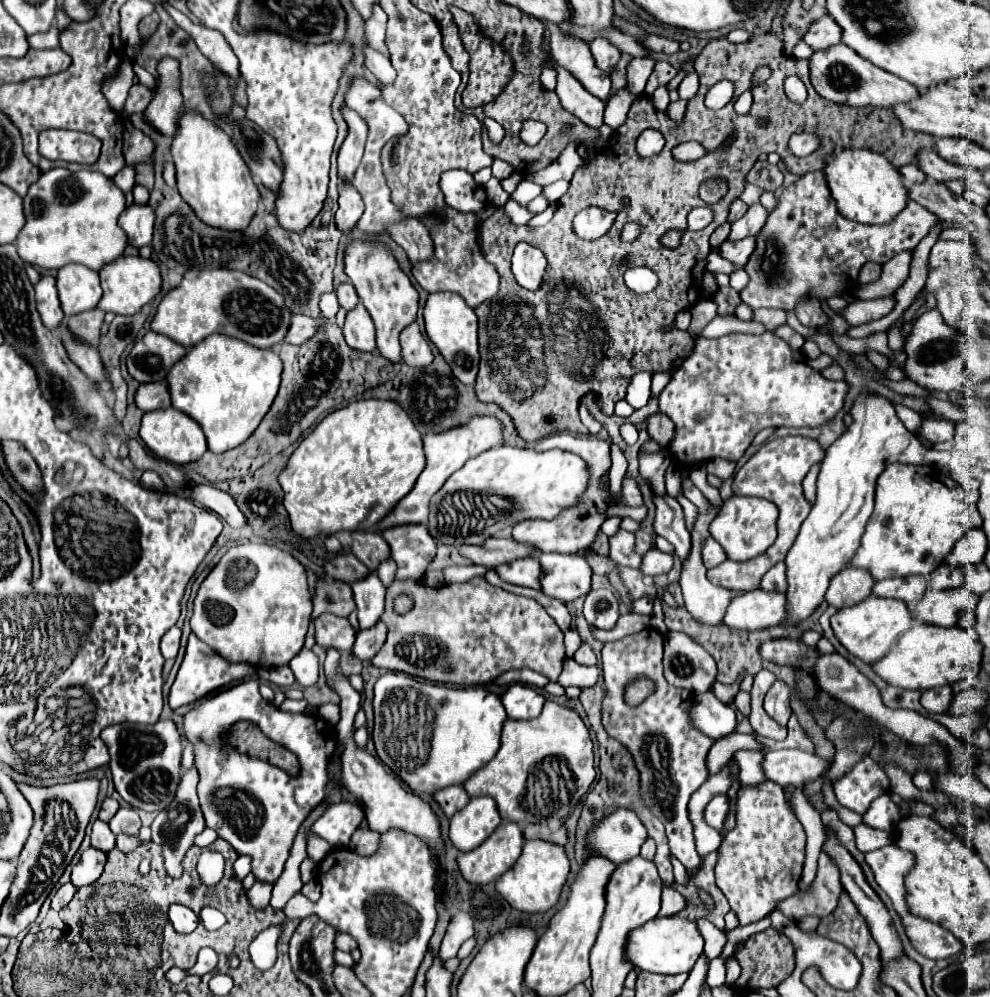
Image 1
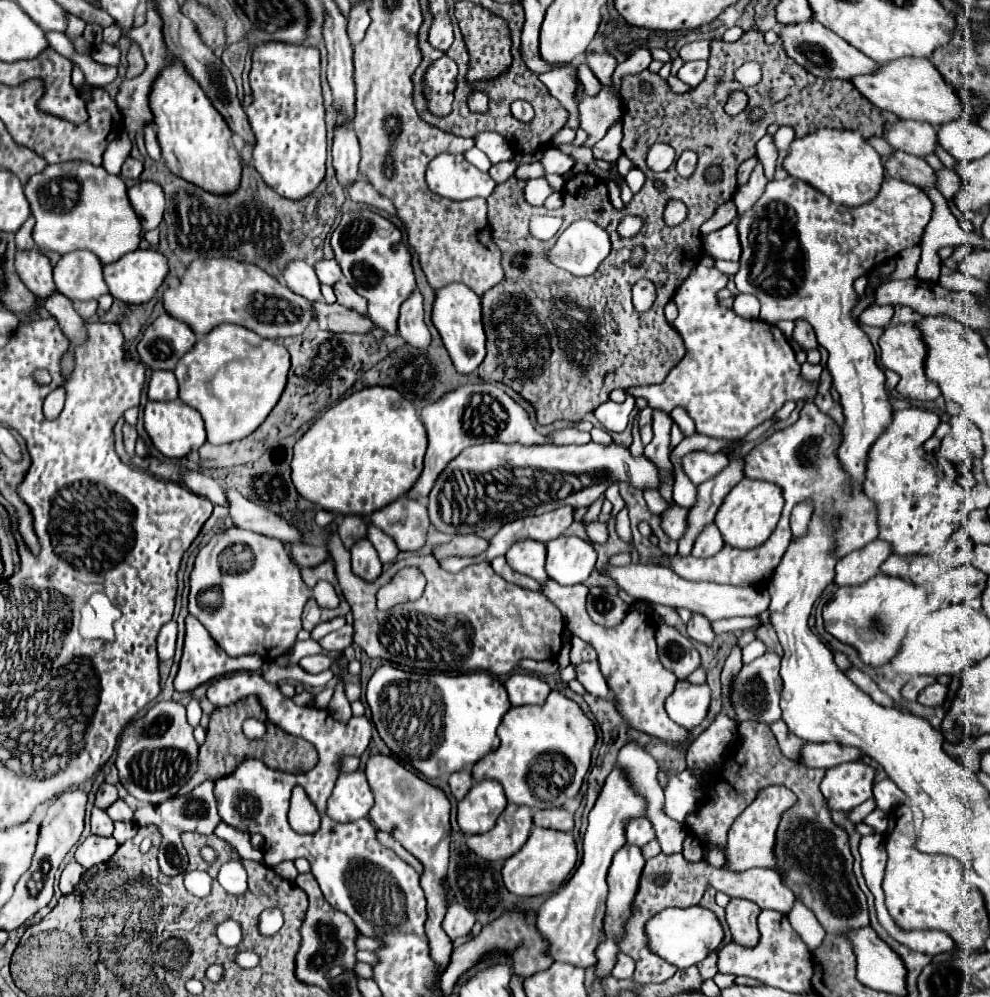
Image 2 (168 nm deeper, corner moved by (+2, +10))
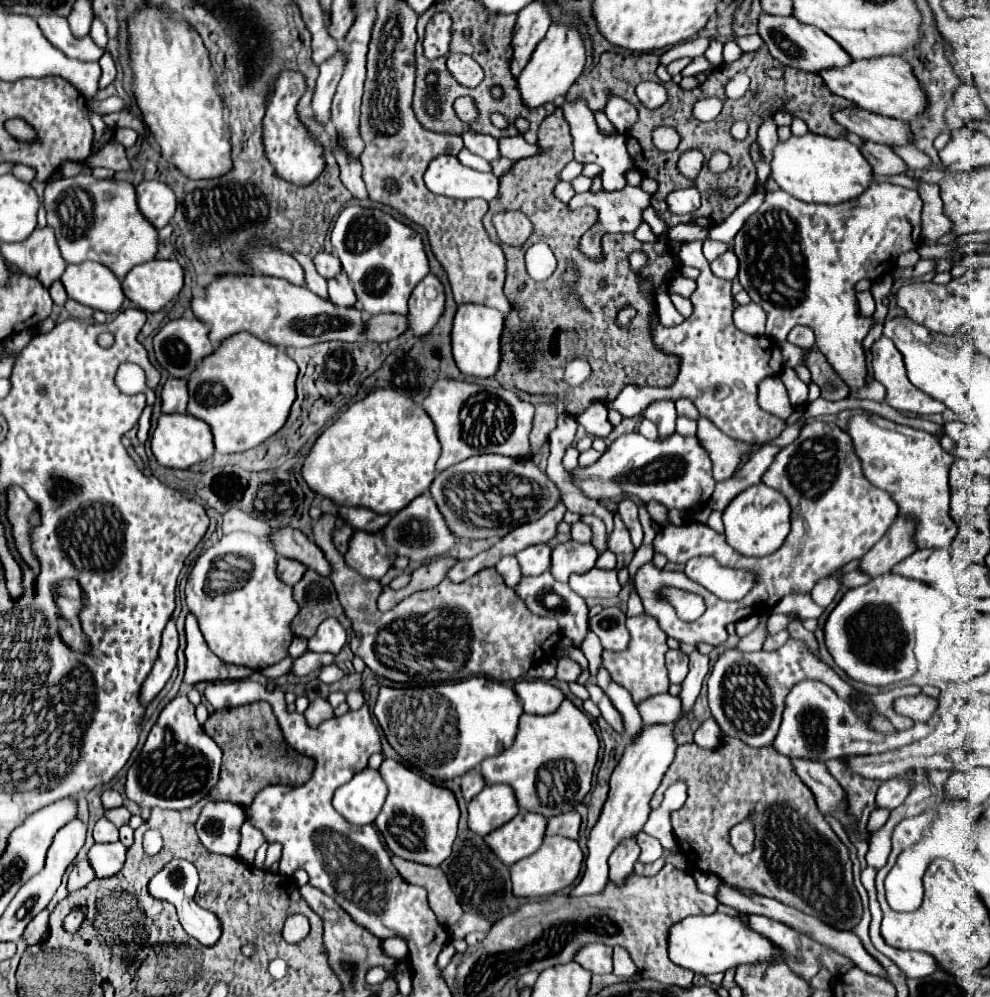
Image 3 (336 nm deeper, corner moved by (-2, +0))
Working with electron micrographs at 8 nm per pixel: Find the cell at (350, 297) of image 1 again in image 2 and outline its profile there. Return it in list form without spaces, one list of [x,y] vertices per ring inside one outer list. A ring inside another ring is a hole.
[[[321,260],[321,262],[315,266],[315,272],[317,272],[319,280],[321,280],[323,284],[329,284],[329,286],[335,286],[335,284],[343,278],[341,268],[339,268],[339,264],[337,264],[335,260]]]

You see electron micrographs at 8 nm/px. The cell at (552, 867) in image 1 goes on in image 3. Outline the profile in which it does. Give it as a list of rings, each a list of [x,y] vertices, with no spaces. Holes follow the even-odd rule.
[[[545,836],[541,848],[515,862],[511,866],[511,882],[513,882],[513,894],[523,896],[523,898],[537,898],[537,896],[549,896],[555,894],[575,882],[579,876],[583,862],[583,852],[575,840],[569,840],[565,836]]]

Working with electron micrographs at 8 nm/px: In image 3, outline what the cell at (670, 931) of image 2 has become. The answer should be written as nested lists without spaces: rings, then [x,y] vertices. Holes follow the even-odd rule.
[[[709,914],[709,916],[689,916],[677,922],[669,932],[669,956],[675,964],[697,972],[715,974],[741,964],[773,964],[775,960],[785,960],[785,952],[777,948],[769,938],[751,930],[737,916]]]

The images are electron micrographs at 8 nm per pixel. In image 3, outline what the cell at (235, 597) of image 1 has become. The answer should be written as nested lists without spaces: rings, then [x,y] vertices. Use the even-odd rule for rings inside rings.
[[[231,532],[197,558],[187,578],[185,602],[189,606],[189,612],[195,614],[195,618],[199,620],[199,628],[205,636],[205,642],[209,644],[209,650],[227,664],[239,664],[251,670],[263,670],[287,656],[287,648],[293,640],[289,624],[297,616],[299,608],[293,600],[291,586],[283,584],[277,578],[275,556],[277,556],[275,550],[257,536],[247,532]]]

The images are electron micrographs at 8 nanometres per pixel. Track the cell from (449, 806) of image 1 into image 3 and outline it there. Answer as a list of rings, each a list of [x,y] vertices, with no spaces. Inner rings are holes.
[[[479,770],[473,772],[465,772],[465,776],[461,776],[461,790],[463,790],[463,798],[469,802],[473,796],[477,796],[485,786],[485,780],[481,776]]]

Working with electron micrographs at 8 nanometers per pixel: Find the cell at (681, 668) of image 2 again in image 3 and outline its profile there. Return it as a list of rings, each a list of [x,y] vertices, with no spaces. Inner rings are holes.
[[[669,650],[667,652],[667,670],[669,670],[669,682],[671,684],[681,684],[689,672],[687,668],[689,660],[687,654],[683,654],[681,650]]]

